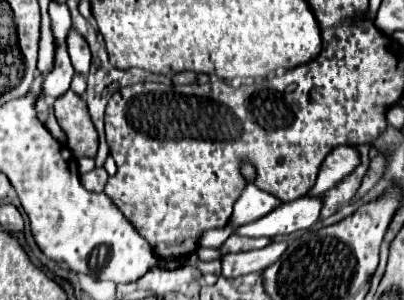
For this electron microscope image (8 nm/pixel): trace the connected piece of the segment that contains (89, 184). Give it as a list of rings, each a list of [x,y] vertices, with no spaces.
[[[93,169],[93,171],[85,173],[85,175],[81,175],[81,183],[83,183],[83,187],[85,187],[87,191],[101,193],[103,187],[105,187],[105,183],[107,183],[107,177],[109,177],[109,175],[107,175],[105,169]]]

